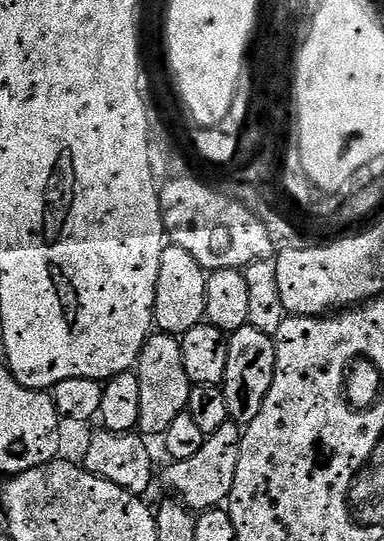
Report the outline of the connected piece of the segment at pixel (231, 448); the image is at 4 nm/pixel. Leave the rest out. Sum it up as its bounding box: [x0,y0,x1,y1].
[161,422,240,513]

